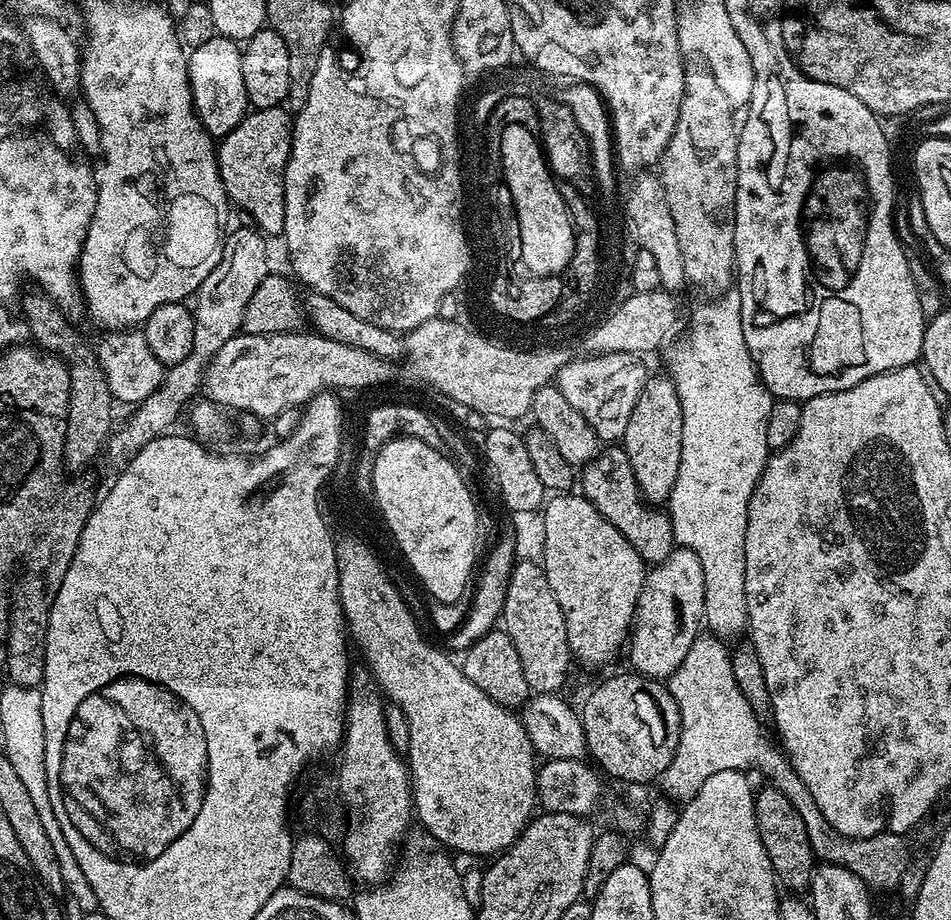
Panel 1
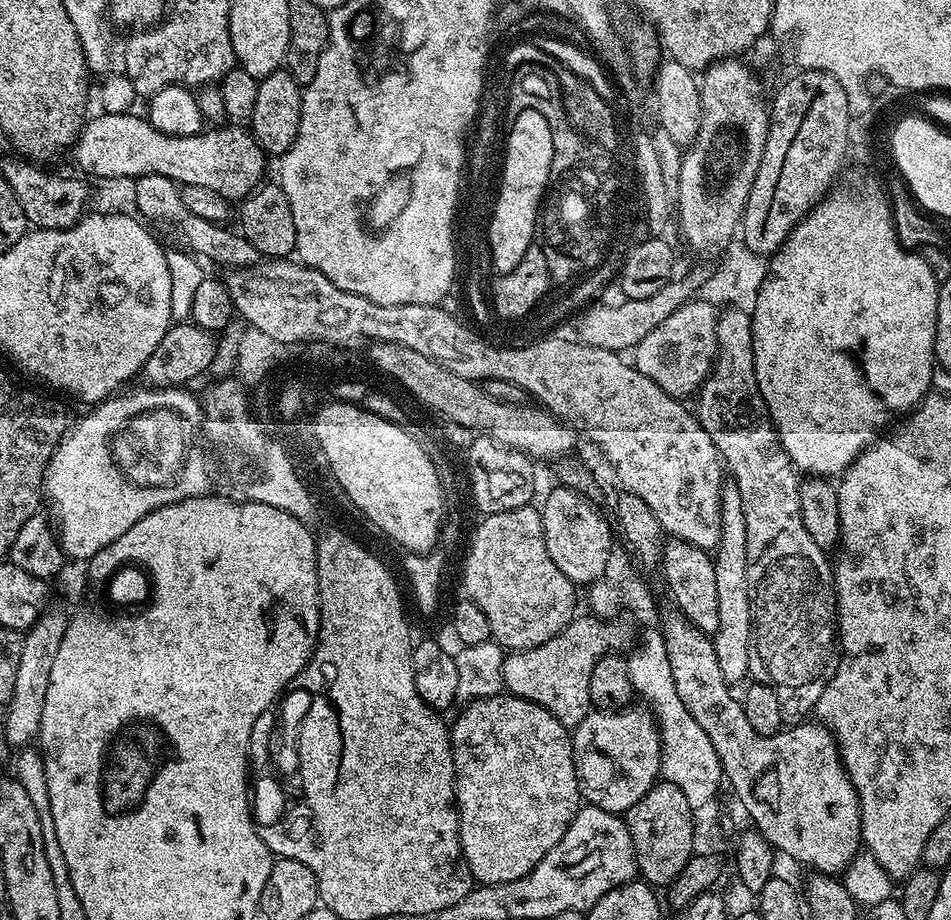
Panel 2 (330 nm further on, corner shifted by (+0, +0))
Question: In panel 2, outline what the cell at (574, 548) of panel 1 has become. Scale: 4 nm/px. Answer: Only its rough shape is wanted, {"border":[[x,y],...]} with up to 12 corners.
{"border":[[582,494],[542,503],[546,551],[577,586],[599,581],[613,525]]}

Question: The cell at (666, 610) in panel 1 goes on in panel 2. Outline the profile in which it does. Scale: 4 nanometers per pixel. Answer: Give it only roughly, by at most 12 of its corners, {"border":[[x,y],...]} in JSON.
{"border":[[577,615],[504,658],[505,689],[569,730],[592,708],[594,662],[634,643],[619,618]]}

